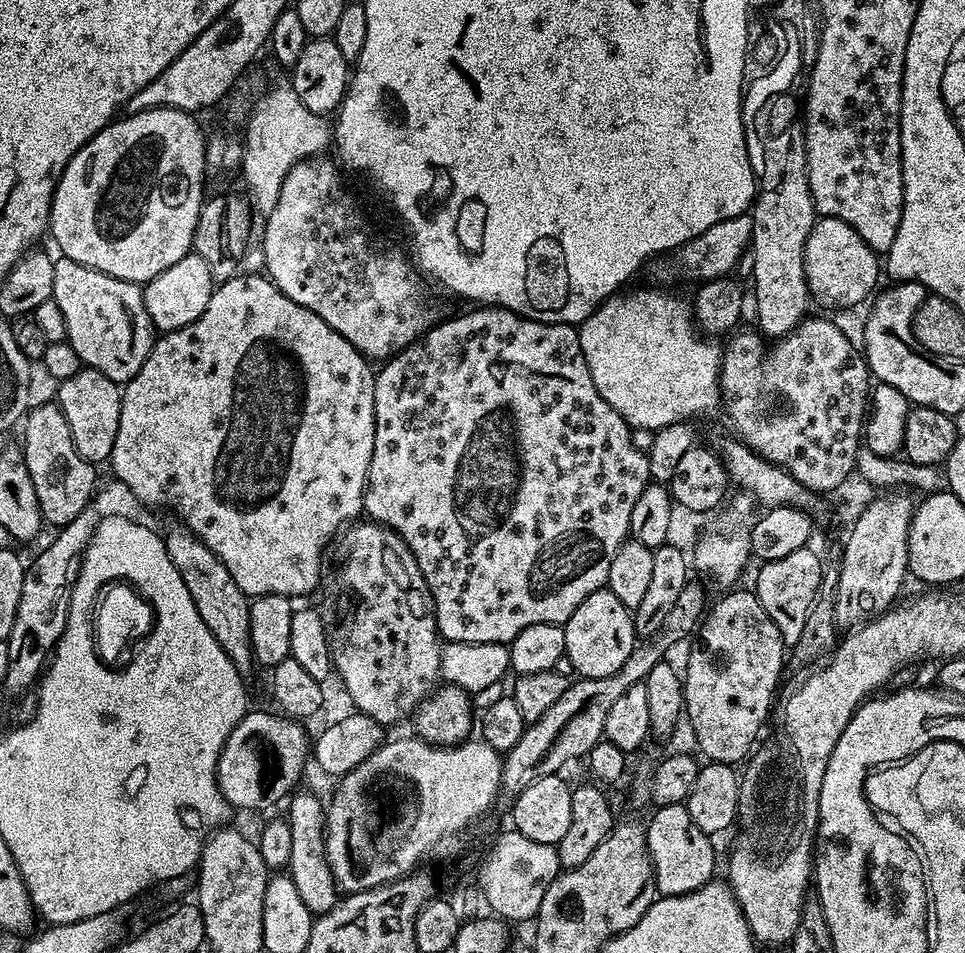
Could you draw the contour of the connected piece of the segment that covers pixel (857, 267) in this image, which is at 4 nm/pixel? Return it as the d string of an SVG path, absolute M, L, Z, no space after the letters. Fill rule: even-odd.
M833 216L817 219L806 240L804 261L809 297L824 308L852 308L864 299L867 301L877 291L880 272L882 276L881 257L872 251L854 226Z

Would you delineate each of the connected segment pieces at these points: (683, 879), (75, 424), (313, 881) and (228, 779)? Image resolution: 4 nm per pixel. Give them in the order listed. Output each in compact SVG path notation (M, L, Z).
M665 804L655 809L652 821L647 821L648 849L656 875L656 891L660 896L681 896L698 890L713 879L718 855L709 836L690 818L684 804Z
M84 366L74 378L59 381L57 388L60 389L54 400L66 418L66 426L70 426L78 454L93 466L100 466L103 460L104 463L111 461L114 438L118 438L118 418L122 414L121 385L106 378L106 374Z
M297 791L287 801L289 804L286 819L290 826L291 835L290 862L287 871L291 875L294 886L298 886L298 895L302 897L302 902L306 902L306 906L313 914L329 912L337 902L338 885L328 865L328 856L324 853L324 814L326 808L322 800L320 804L319 798L314 793L299 792Z
M249 710L238 726L234 726L220 751L216 781L233 809L268 808L280 799L283 801L297 787L304 763L309 763L310 736L308 740L305 725L295 718L272 712Z

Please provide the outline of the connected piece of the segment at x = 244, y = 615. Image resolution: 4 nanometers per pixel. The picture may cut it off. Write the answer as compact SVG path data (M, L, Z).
M175 526L167 533L163 533L162 539L166 546L166 554L170 554L170 562L178 566L178 574L182 574L182 582L186 582L186 590L190 590L190 598L194 598L194 606L198 614L202 614L202 622L210 629L210 634L218 638L218 646L226 650L230 662L244 678L254 669L252 659L252 643L250 642L250 610L248 605L250 598L242 590L238 590L238 582L230 578L230 570L210 550L210 546L203 544L193 532L189 532L183 526Z

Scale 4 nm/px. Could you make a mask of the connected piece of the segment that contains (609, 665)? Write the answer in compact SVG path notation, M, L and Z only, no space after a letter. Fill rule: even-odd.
M607 586L582 598L582 606L578 606L574 614L570 614L562 627L567 663L572 663L575 675L585 680L606 678L617 672L622 662L630 658L638 643L633 609L622 606L622 602L618 602L616 595Z

